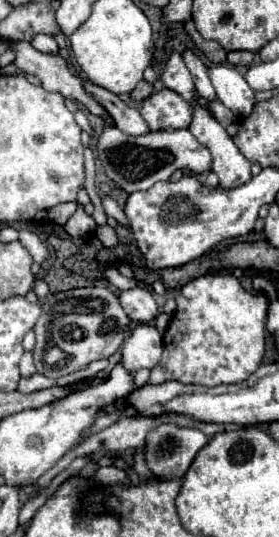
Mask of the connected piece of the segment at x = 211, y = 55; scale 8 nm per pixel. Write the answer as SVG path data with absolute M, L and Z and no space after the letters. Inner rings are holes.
M192 20L184 22L184 27L192 42L195 42L195 46L197 46L201 52L205 52L205 56L207 56L211 62L215 62L215 64L223 64L223 62L225 62L227 52L221 48L219 42L203 39L196 30Z

